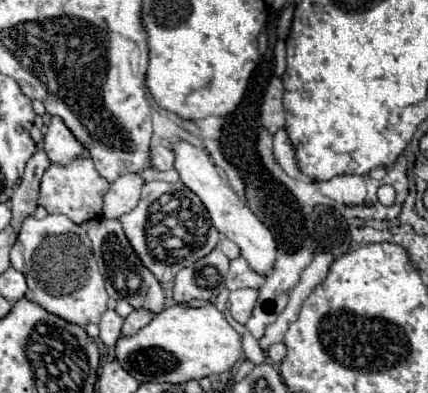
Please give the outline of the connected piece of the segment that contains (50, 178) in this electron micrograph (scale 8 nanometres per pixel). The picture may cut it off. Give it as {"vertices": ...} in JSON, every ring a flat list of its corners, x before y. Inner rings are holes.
{"vertices":[[77,157,67,167,51,165,45,171,41,179,41,189,39,189,39,205,43,205,49,213,63,213,81,225,89,219,101,217,103,195,107,191,109,191,109,181,105,181,97,173,93,161,89,157]]}

